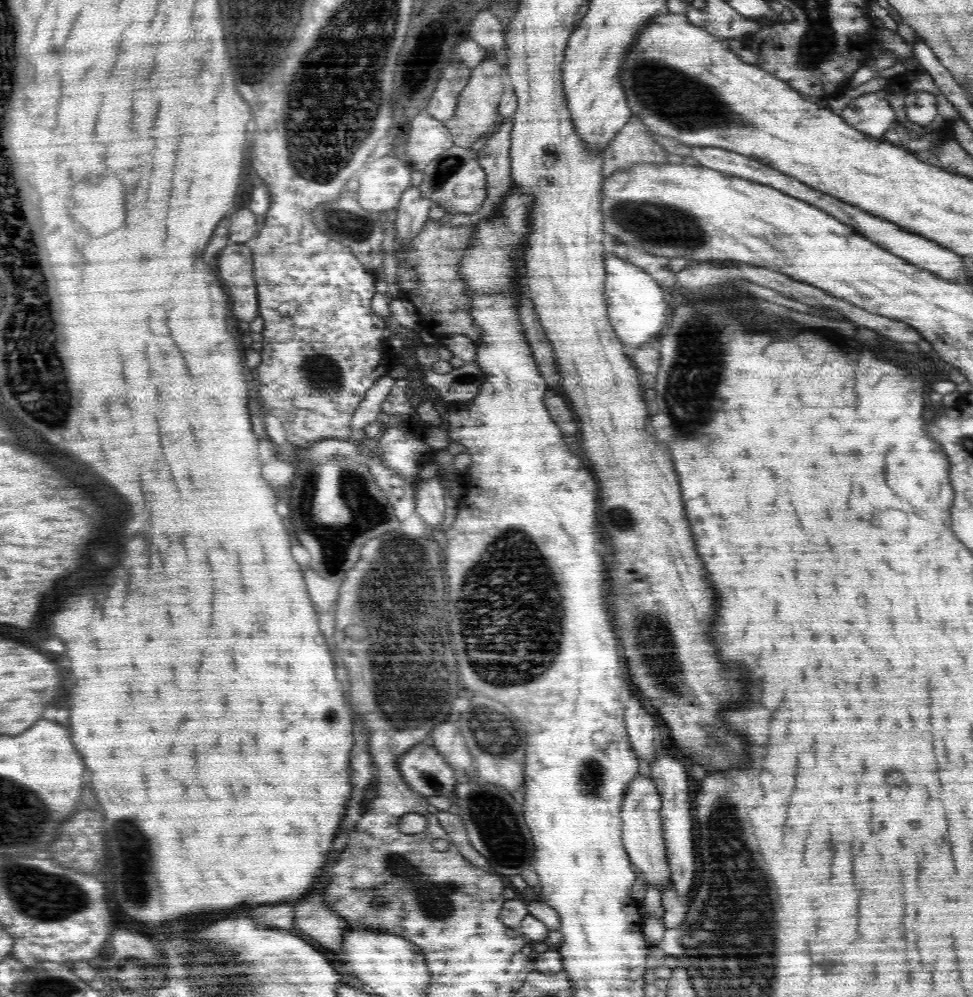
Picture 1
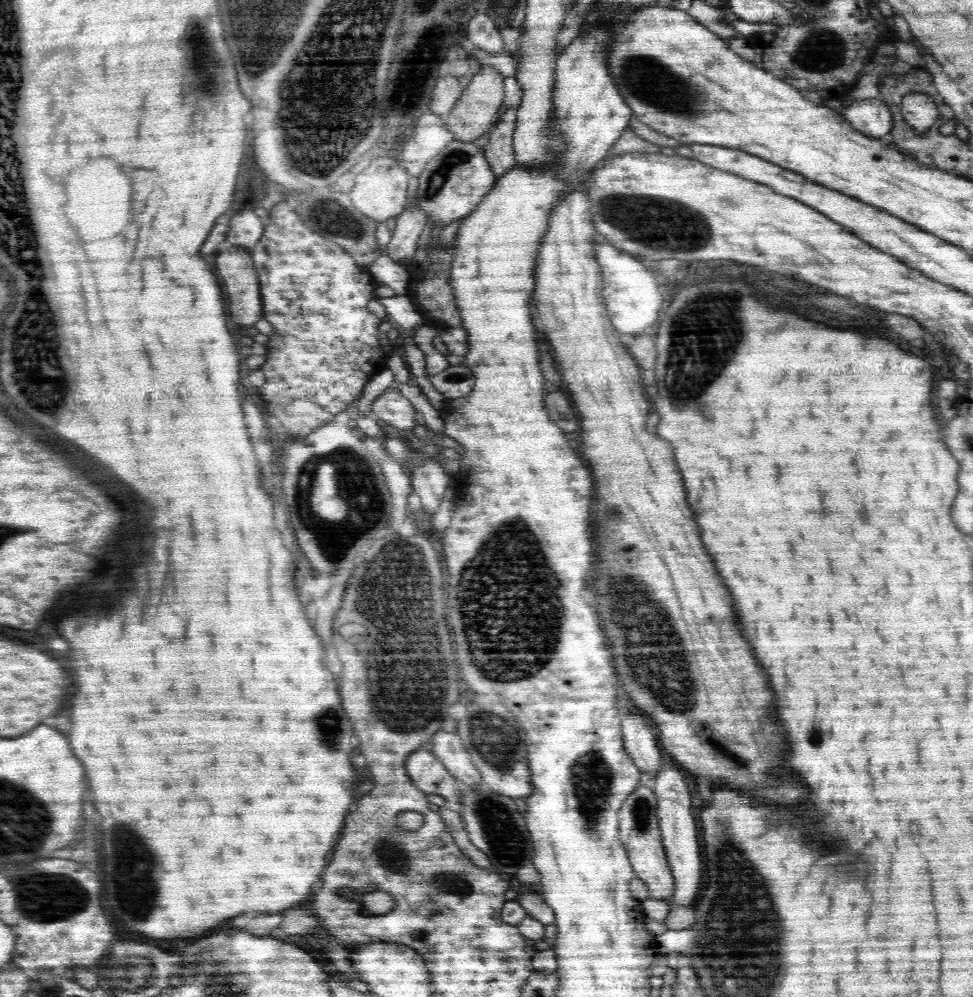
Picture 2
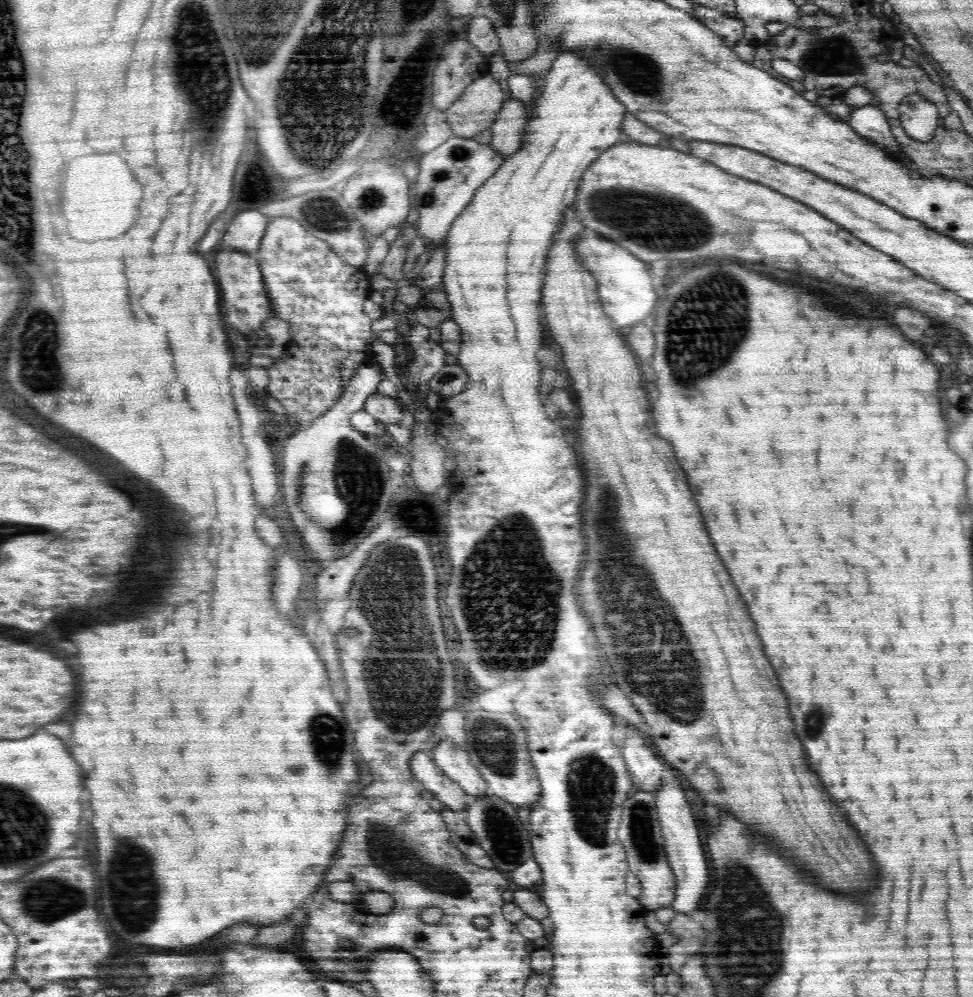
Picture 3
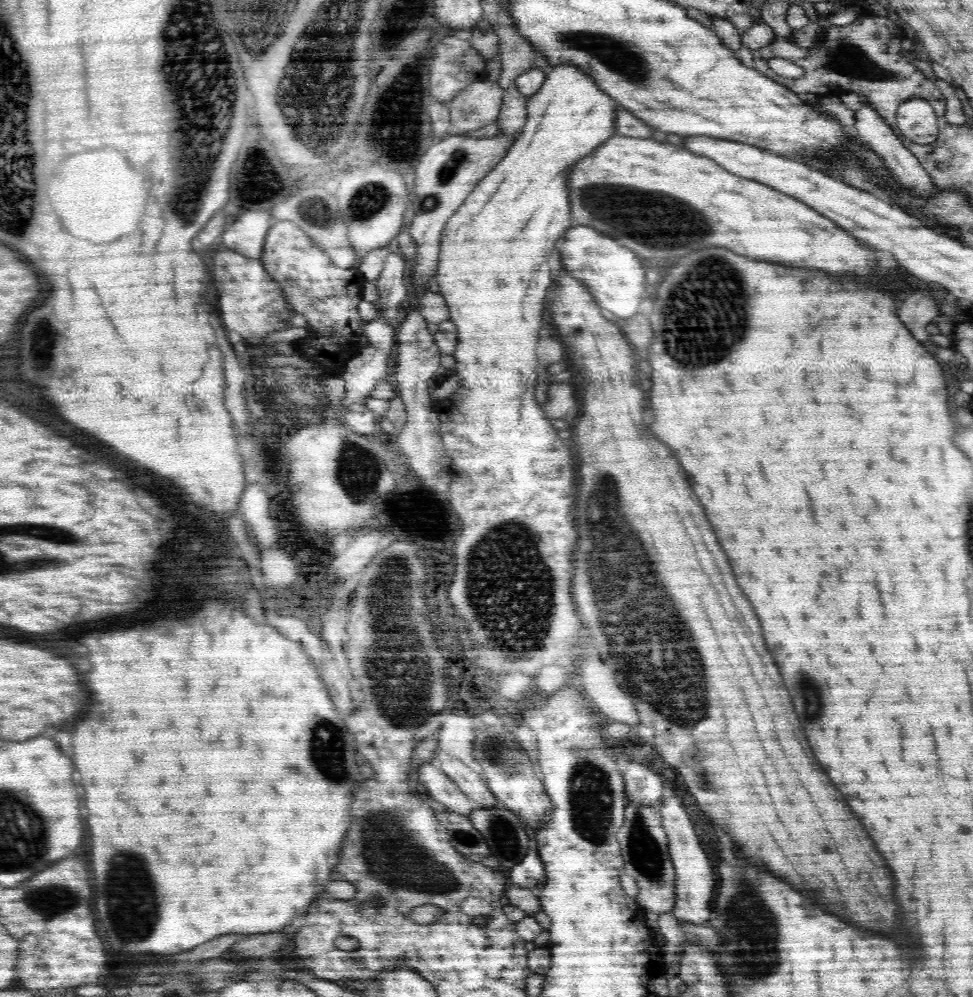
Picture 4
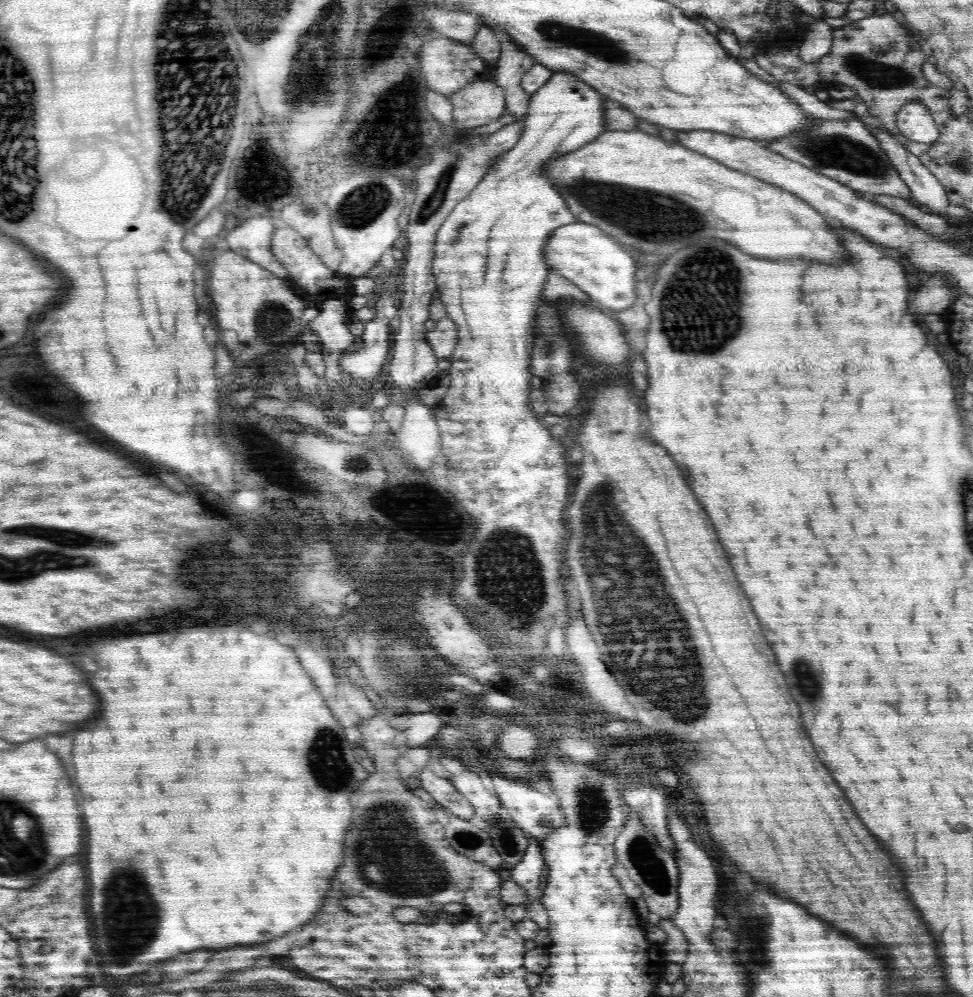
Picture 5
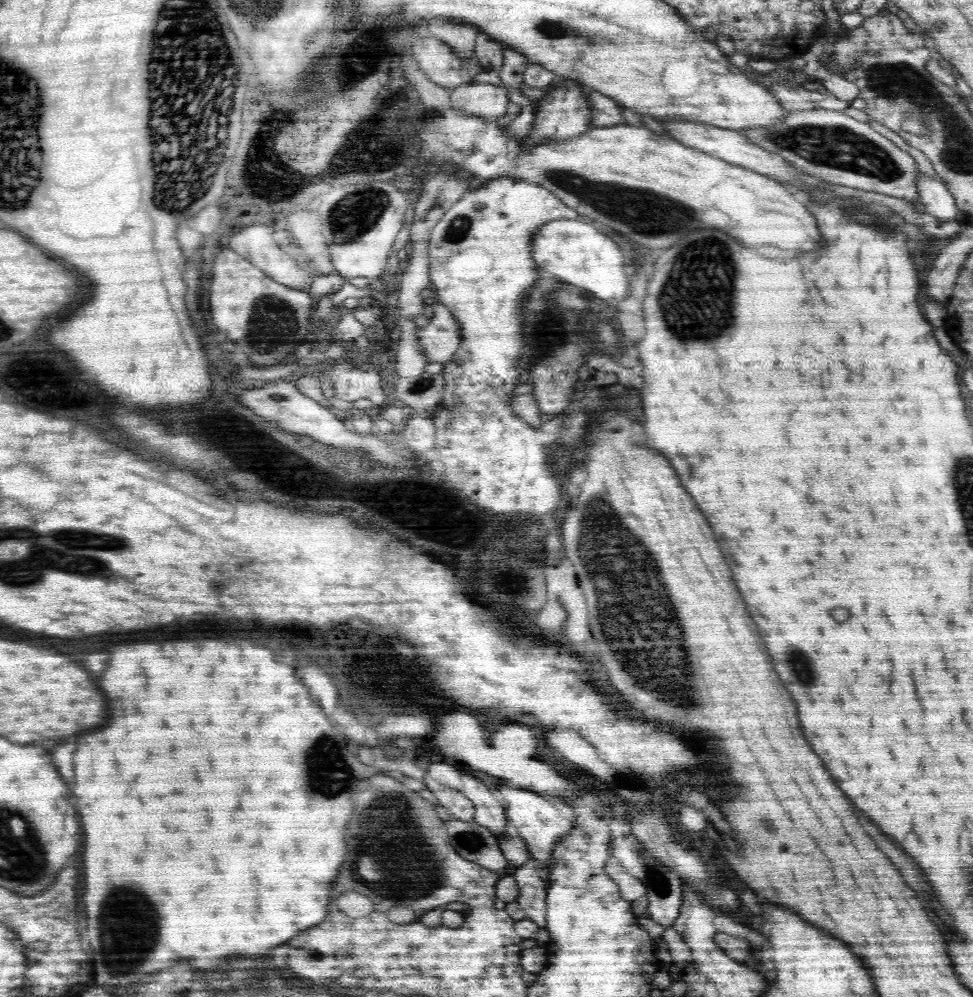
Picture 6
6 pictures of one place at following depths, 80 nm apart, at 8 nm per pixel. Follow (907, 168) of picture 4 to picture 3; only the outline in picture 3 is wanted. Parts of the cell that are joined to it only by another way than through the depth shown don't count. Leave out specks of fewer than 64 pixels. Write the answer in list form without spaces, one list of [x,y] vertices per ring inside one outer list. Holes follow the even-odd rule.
[[[864,105],[851,109],[848,123],[860,137],[876,143],[890,157],[902,160],[910,169],[914,167],[911,160],[899,150],[899,144],[891,133],[888,117],[878,105]]]

